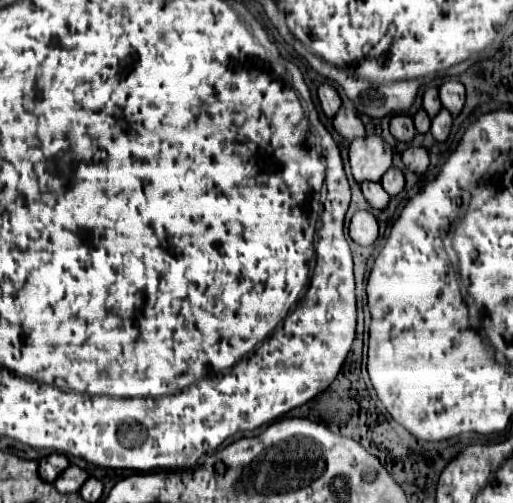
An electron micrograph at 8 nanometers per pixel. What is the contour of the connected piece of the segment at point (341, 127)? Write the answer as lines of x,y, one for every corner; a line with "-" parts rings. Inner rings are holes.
343,104
339,108
339,112
333,118
333,126
335,130
345,138
345,140
355,140
355,138
363,138
365,136
365,126
361,124
361,120
355,114
355,108
349,104

